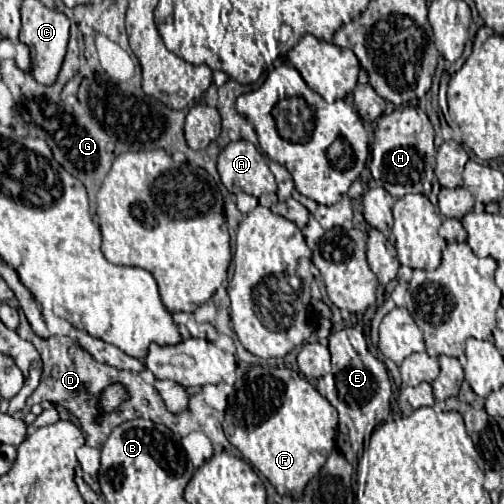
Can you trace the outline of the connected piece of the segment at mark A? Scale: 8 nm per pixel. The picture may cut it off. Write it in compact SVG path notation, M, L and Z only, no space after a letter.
M250 141L228 143L218 155L218 173L230 193L248 193L254 197L276 193L276 181L266 159Z

